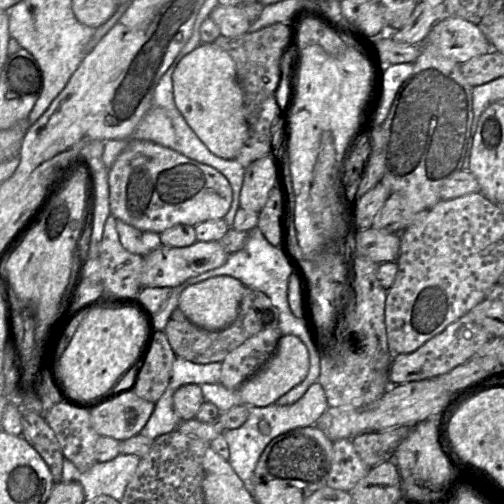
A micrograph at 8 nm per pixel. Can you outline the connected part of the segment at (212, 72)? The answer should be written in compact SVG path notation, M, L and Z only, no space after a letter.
M201 43L179 62L172 80L174 102L189 127L211 153L235 159L248 138L248 123L243 90L230 55L214 43Z

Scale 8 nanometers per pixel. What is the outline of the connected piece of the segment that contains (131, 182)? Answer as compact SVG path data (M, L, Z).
M130 139L108 172L111 215L142 231L161 234L178 224L196 226L223 219L233 199L227 178L217 169L147 140Z

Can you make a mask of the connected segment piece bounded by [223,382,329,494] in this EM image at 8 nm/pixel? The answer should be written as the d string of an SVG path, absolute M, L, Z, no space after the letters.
M319 382L313 383L305 394L295 403L286 406L272 404L266 407L249 406L247 421L239 428L223 433L229 445L229 464L252 494L252 479L258 460L267 445L276 437L300 427L316 425L329 408L325 392Z

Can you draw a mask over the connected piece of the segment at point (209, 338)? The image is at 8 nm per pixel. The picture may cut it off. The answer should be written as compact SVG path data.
M246 287L245 294L240 303L238 316L226 329L208 331L200 328L189 321L179 308L176 308L164 332L176 357L181 357L195 364L221 363L230 352L242 345L247 339L263 330L278 328L279 321L279 310L270 298L259 290Z

